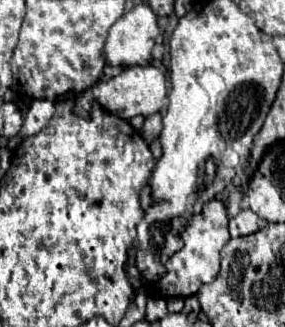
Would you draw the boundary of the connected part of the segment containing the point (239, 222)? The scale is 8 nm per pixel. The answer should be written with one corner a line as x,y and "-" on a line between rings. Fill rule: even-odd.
245,209
245,211
241,211
237,217
234,217
230,220
234,220
240,236
249,235
249,233
255,233
255,231
259,231
261,227
263,227
263,219
259,219
251,209

